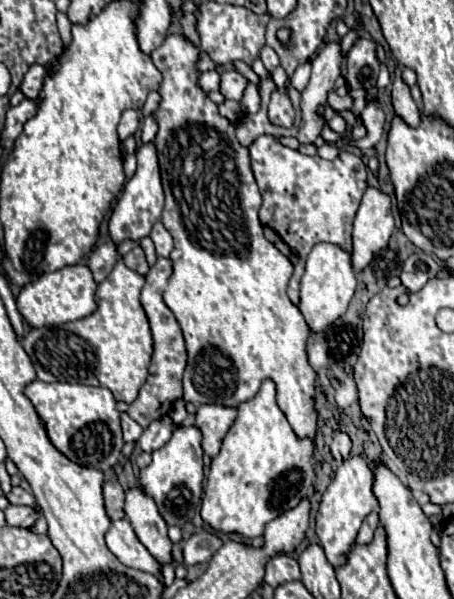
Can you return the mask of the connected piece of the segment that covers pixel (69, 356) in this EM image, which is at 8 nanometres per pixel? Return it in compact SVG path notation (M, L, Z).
M119 259L109 277L99 283L95 291L95 313L61 327L31 329L21 343L31 357L37 379L83 385L89 385L89 379L97 379L101 387L107 387L113 393L115 401L133 403L139 387L147 379L147 365L153 353L149 321L139 303L143 285L145 277L127 269L123 259Z

